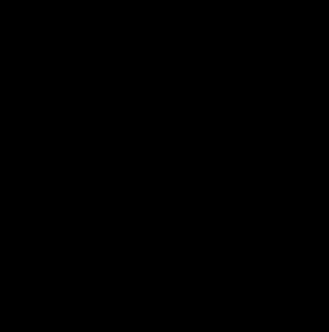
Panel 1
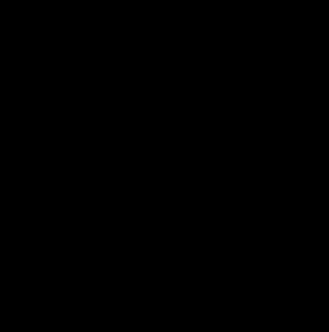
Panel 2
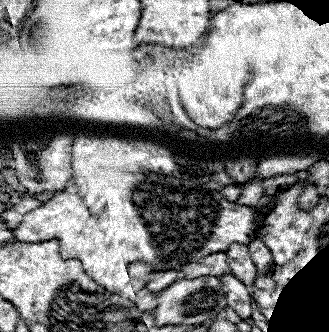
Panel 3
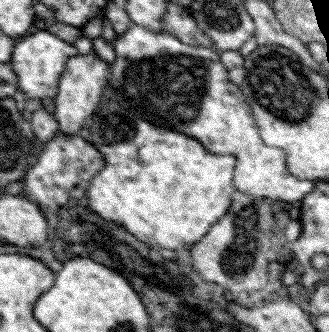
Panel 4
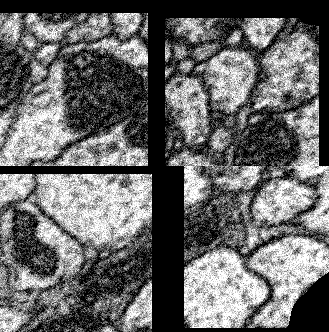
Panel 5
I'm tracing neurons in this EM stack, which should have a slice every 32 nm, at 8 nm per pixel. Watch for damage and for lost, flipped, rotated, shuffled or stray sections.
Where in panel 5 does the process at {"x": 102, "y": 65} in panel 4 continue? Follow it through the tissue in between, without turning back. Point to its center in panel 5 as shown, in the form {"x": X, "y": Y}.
{"x": 185, "y": 100}

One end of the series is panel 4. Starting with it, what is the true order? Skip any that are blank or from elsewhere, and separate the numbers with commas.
4, 5, 3

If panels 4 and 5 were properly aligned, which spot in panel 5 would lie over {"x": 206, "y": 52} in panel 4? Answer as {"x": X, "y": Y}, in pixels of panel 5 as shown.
{"x": 73, "y": 45}

